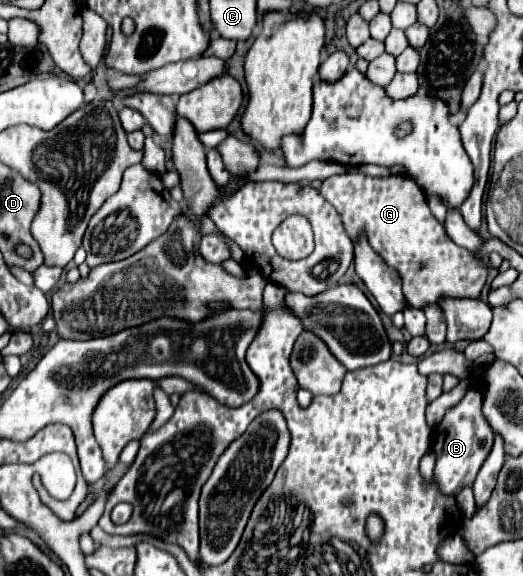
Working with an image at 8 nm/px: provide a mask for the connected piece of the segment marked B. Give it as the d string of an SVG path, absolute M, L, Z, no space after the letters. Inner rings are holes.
M468 389L468 393L450 407L438 427L432 431L432 445L430 451L436 455L436 465L434 465L434 483L440 489L442 495L456 497L464 487L472 487L476 473L480 471L480 465L486 461L488 453L492 451L492 441L494 441L494 431L484 419L480 411L480 393L476 389Z

